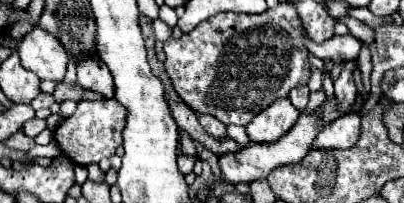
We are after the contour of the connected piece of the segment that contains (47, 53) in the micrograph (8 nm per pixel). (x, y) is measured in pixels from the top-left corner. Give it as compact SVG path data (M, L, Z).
M38 26L32 28L32 32L28 32L20 40L18 54L22 66L26 70L32 70L40 80L60 82L66 74L68 58L64 46L56 36L46 30L40 30Z

